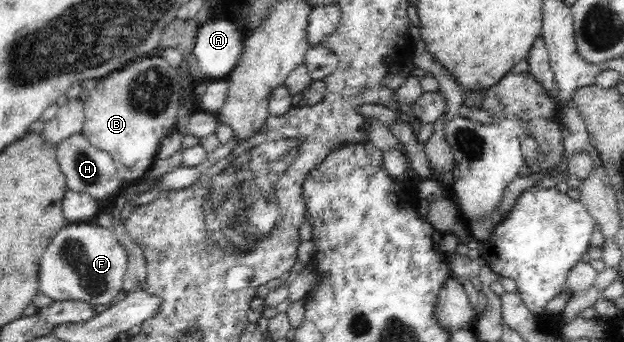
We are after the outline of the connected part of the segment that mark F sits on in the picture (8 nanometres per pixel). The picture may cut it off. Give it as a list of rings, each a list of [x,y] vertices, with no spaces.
[[[69,223],[60,227],[42,254],[38,291],[53,301],[82,300],[92,305],[106,305],[122,290],[128,267],[128,253],[116,239],[112,228],[91,223]]]

